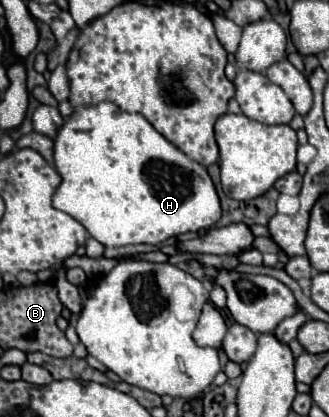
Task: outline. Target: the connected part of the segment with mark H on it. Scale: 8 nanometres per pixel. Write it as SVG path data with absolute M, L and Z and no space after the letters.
M102 102L76 110L54 138L54 162L62 176L52 204L74 216L104 246L160 244L184 232L198 232L220 220L220 200L206 168L170 144L142 114L130 114Z

